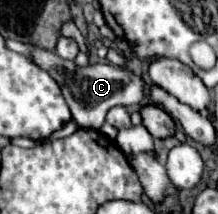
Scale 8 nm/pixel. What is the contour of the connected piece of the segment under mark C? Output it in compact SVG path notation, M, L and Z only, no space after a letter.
M30 45L30 55L28 59L38 65L40 69L46 69L62 89L62 95L72 111L72 119L80 129L100 129L106 121L106 113L114 105L138 105L144 97L144 81L120 67L104 65L104 63L94 63L86 67L78 67L74 61L66 61L58 57L54 51L46 51L38 45Z

